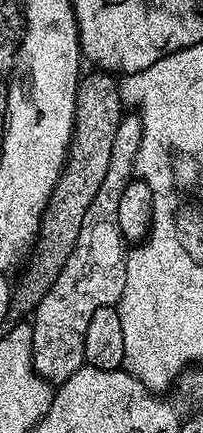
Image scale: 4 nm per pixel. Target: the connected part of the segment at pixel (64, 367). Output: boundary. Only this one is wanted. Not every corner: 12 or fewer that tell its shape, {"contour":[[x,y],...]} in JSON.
{"contour":[[124,113],[77,244],[33,311],[32,364],[50,384],[85,365],[97,308],[118,307],[117,222],[143,119]]}

